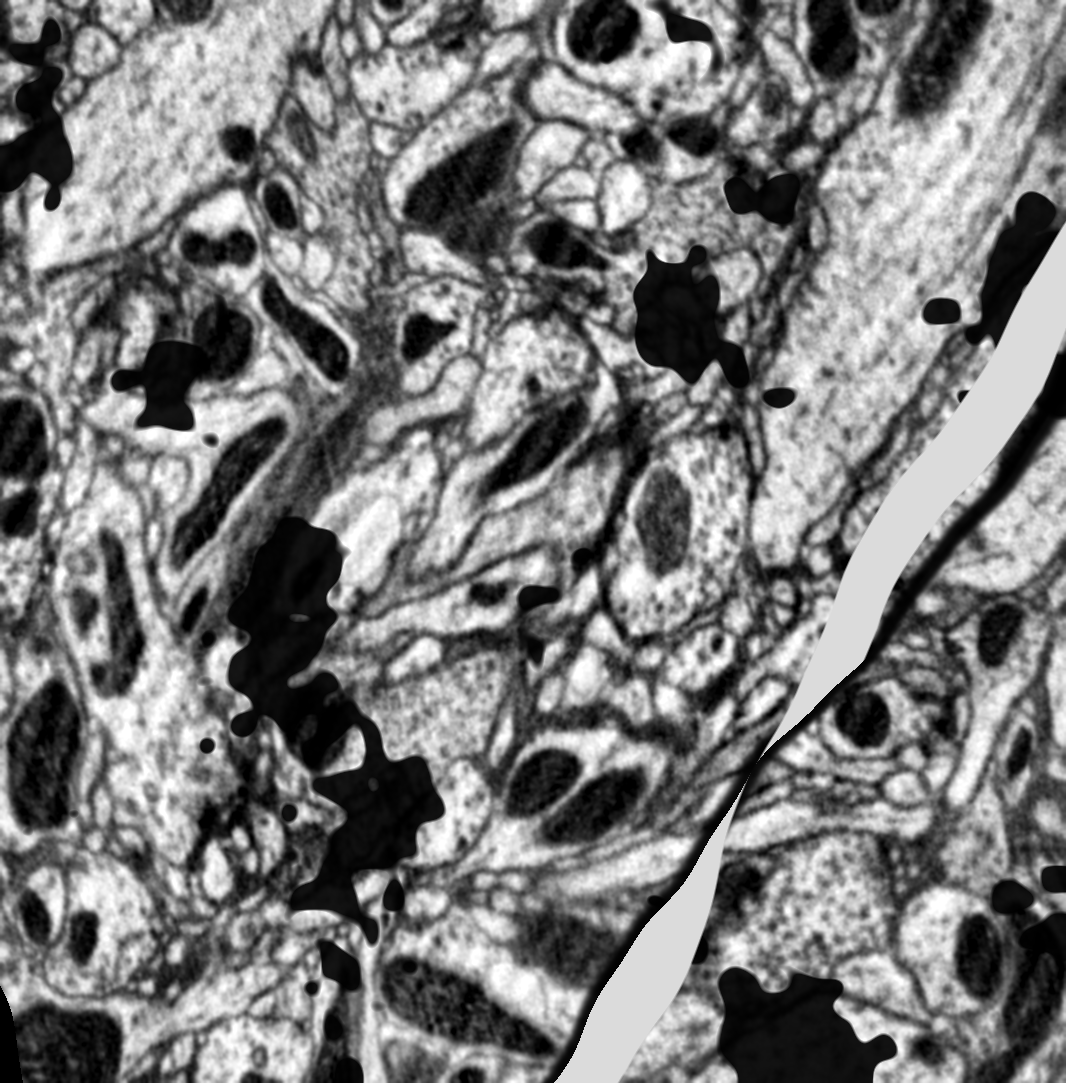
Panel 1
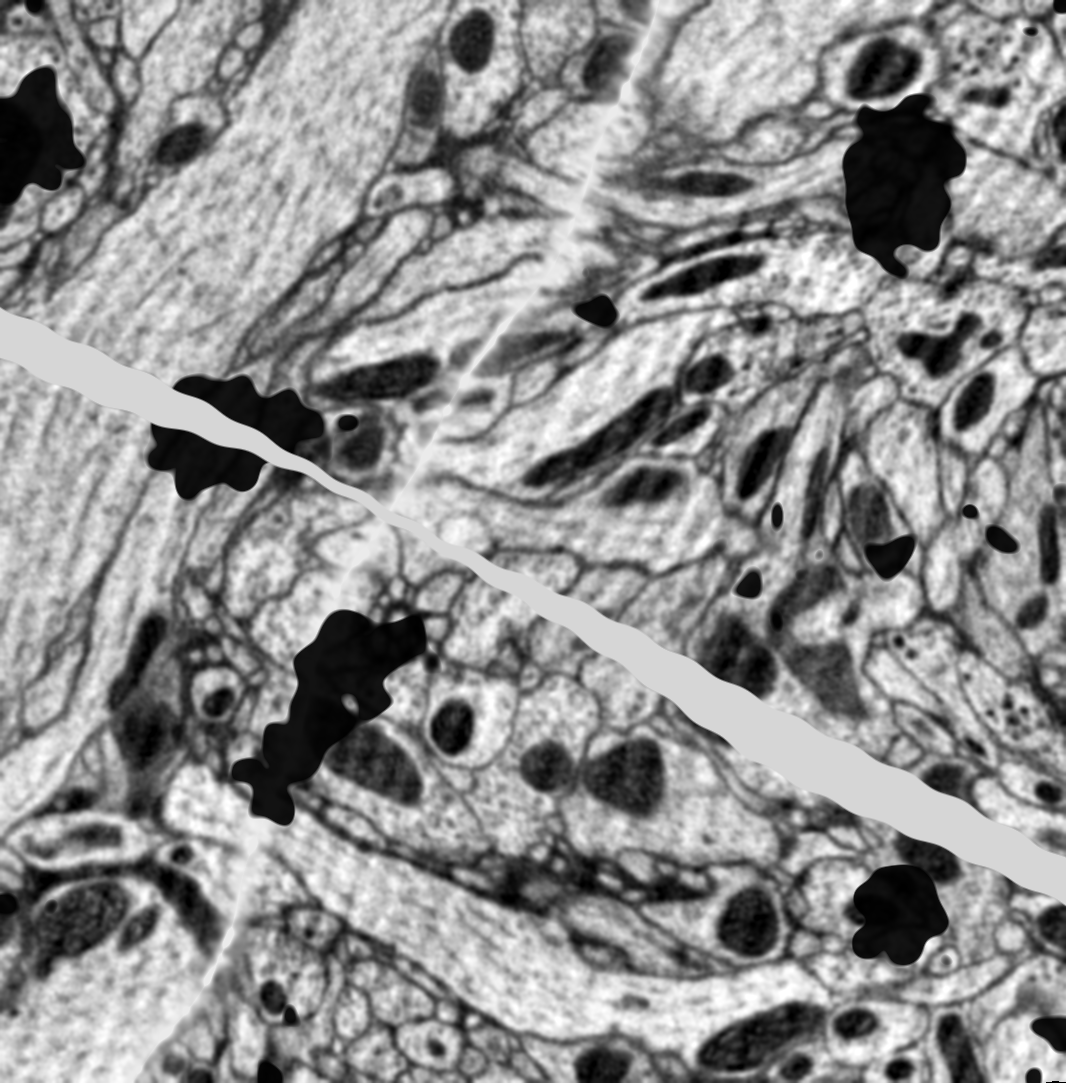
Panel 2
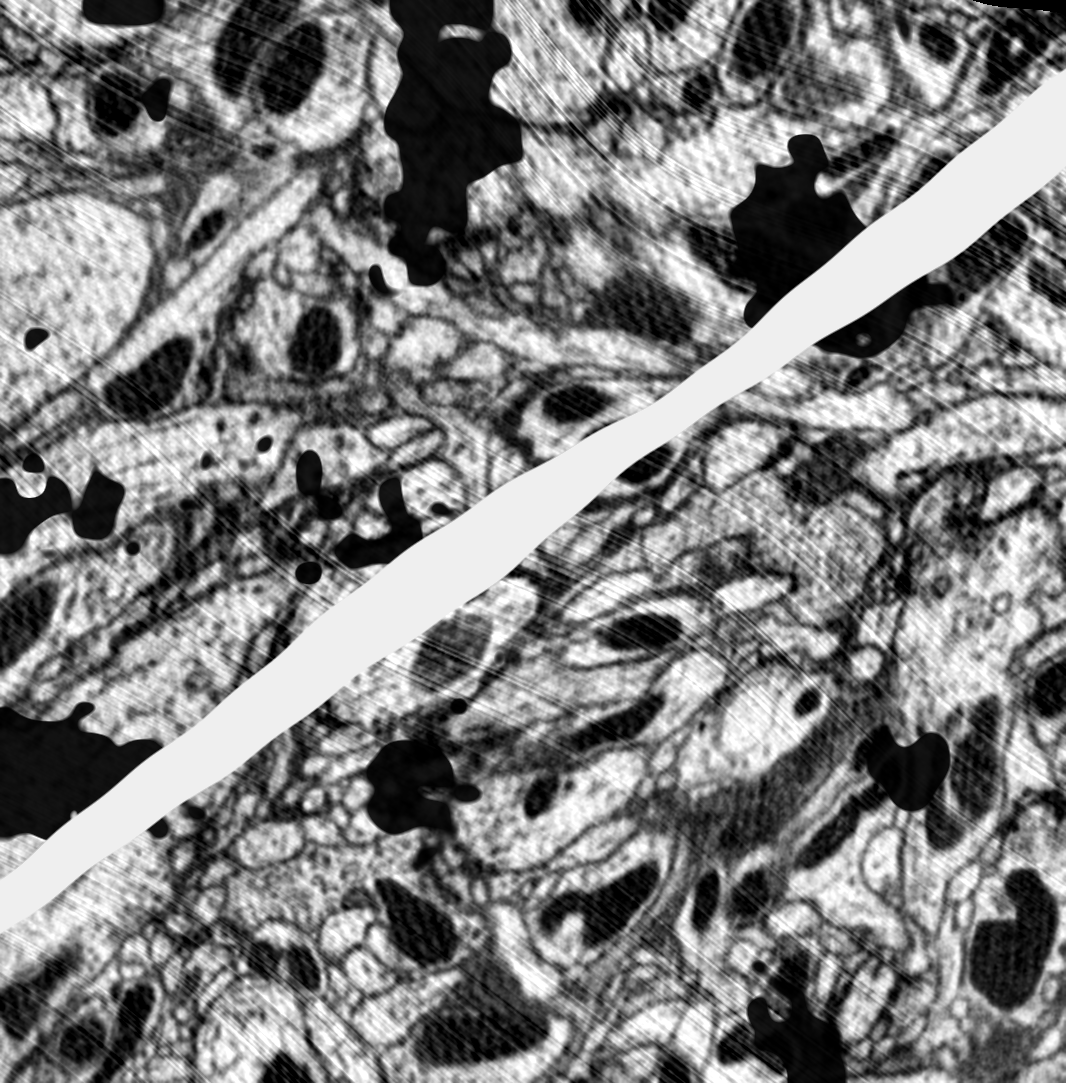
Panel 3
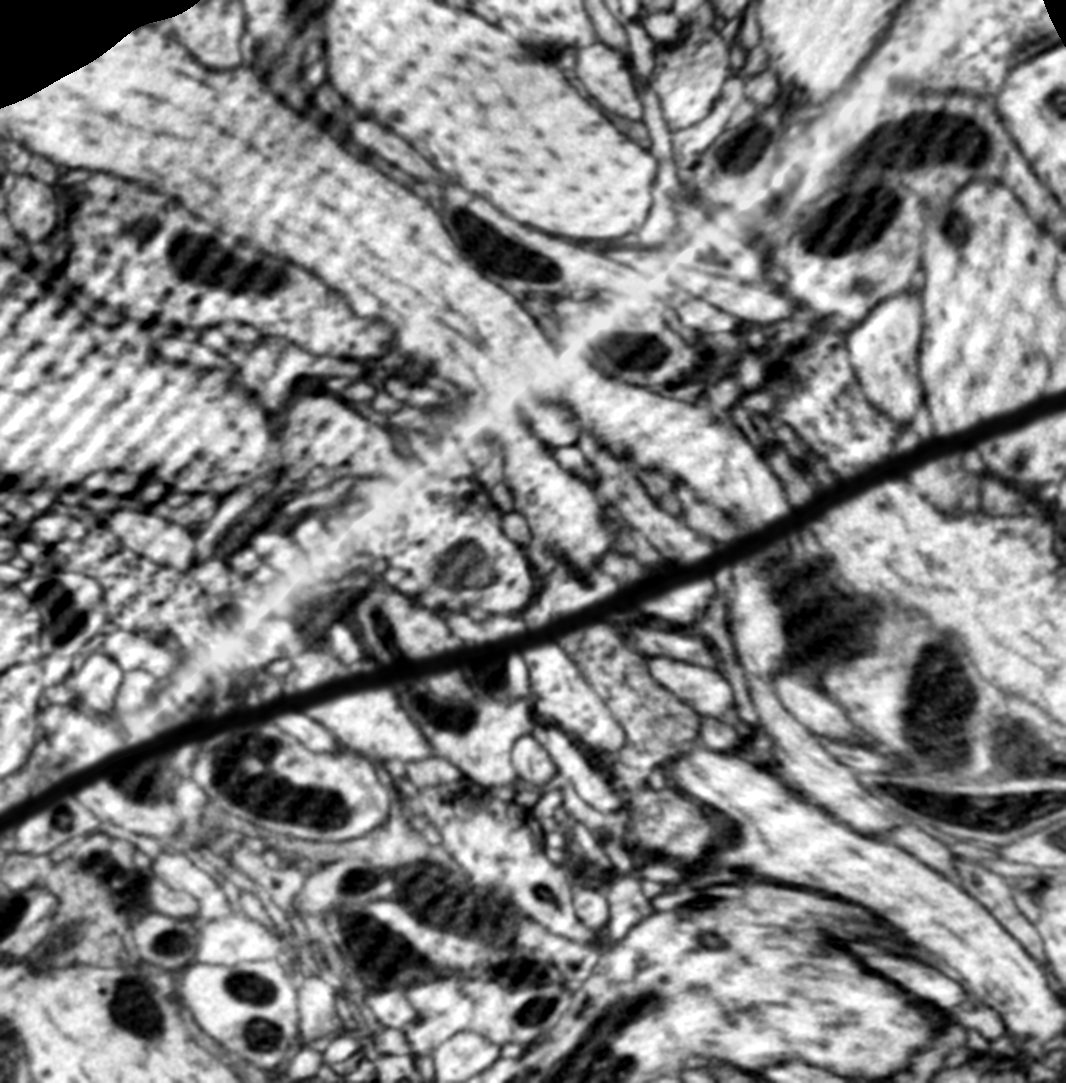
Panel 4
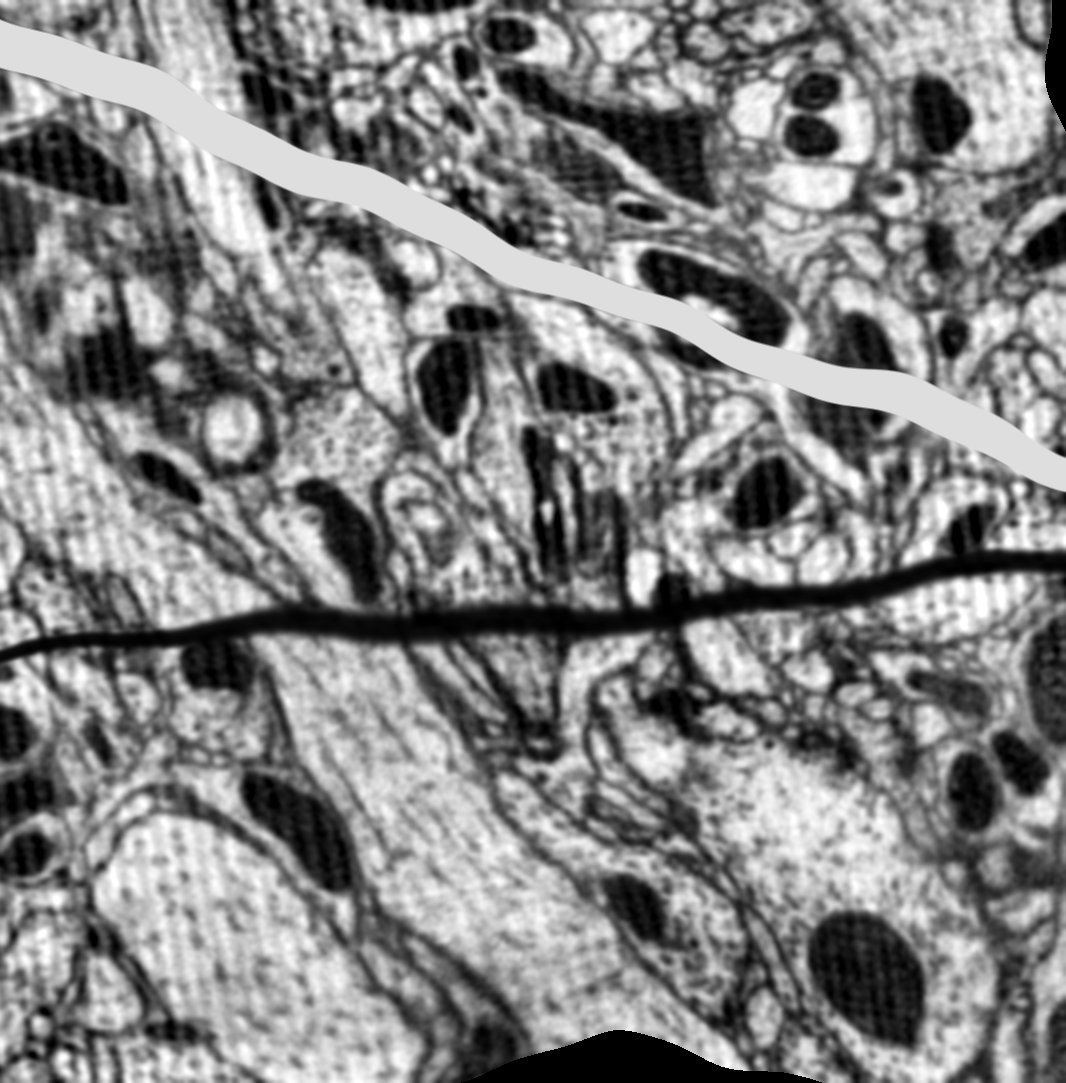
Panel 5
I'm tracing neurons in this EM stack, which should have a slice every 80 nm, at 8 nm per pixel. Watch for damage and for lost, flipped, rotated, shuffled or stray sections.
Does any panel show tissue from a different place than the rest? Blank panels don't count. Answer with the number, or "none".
2

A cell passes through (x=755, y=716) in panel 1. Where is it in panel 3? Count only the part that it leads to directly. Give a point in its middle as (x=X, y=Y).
(x=388, y=434)

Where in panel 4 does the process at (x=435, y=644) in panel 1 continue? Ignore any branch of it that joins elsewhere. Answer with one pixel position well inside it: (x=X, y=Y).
(x=591, y=787)

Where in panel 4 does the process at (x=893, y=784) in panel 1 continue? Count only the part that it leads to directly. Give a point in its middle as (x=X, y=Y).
(x=695, y=313)

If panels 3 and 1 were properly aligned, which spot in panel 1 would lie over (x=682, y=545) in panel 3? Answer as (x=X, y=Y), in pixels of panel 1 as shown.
(x=479, y=694)

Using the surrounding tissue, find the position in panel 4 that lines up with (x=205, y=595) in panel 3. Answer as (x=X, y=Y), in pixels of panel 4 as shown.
(x=378, y=415)

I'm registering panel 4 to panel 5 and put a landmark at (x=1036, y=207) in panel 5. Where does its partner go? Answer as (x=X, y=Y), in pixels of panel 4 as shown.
(x=22, y=958)

